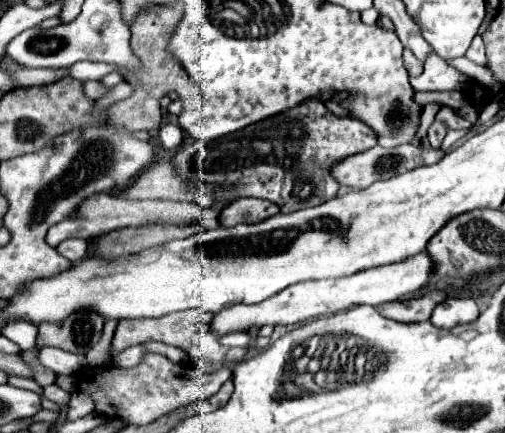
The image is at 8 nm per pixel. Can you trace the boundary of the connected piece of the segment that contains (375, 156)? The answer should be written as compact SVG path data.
M399 145L399 147L393 147L393 149L385 149L385 147L373 147L373 149L367 149L367 151L361 151L361 153L355 153L355 155L349 155L341 161L337 161L335 165L331 165L331 177L341 185L341 187L351 187L351 189L365 189L369 187L371 183L375 181L381 181L381 179L389 179L391 175L397 175L397 173L405 173L405 171L411 171L415 167L421 167L421 165L433 165L437 163L439 159L443 157L443 151L439 149L419 149L419 147L413 147L413 145Z

